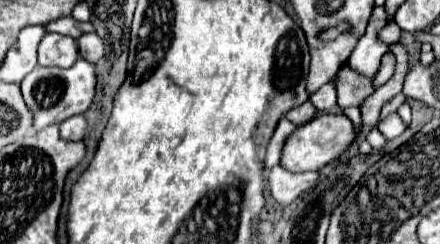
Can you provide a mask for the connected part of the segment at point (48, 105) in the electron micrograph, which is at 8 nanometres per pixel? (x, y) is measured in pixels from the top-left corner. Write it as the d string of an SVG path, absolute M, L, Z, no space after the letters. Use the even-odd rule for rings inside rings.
M79 59L75 67L61 69L61 67L35 67L23 81L21 81L21 93L27 103L27 107L33 111L33 127L37 131L49 127L49 125L61 125L65 119L85 113L93 99L97 89L97 73L95 65Z

